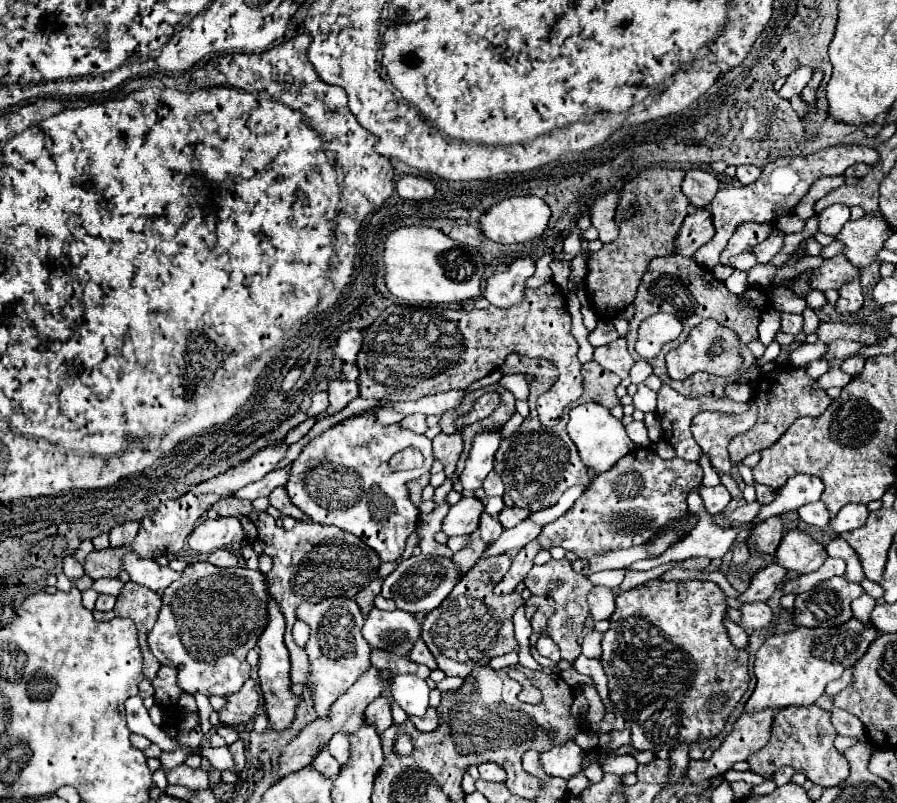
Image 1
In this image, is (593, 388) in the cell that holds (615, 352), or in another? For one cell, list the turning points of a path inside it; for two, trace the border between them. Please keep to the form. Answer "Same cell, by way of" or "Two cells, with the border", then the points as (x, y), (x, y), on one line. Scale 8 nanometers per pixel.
Two cells, with the border (593, 360), (600, 367), (618, 375), (621, 380)

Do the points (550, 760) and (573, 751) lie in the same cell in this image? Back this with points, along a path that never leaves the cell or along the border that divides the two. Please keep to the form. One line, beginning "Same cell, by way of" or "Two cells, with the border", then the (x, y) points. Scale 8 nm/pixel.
Same cell, by way of (562, 760)

